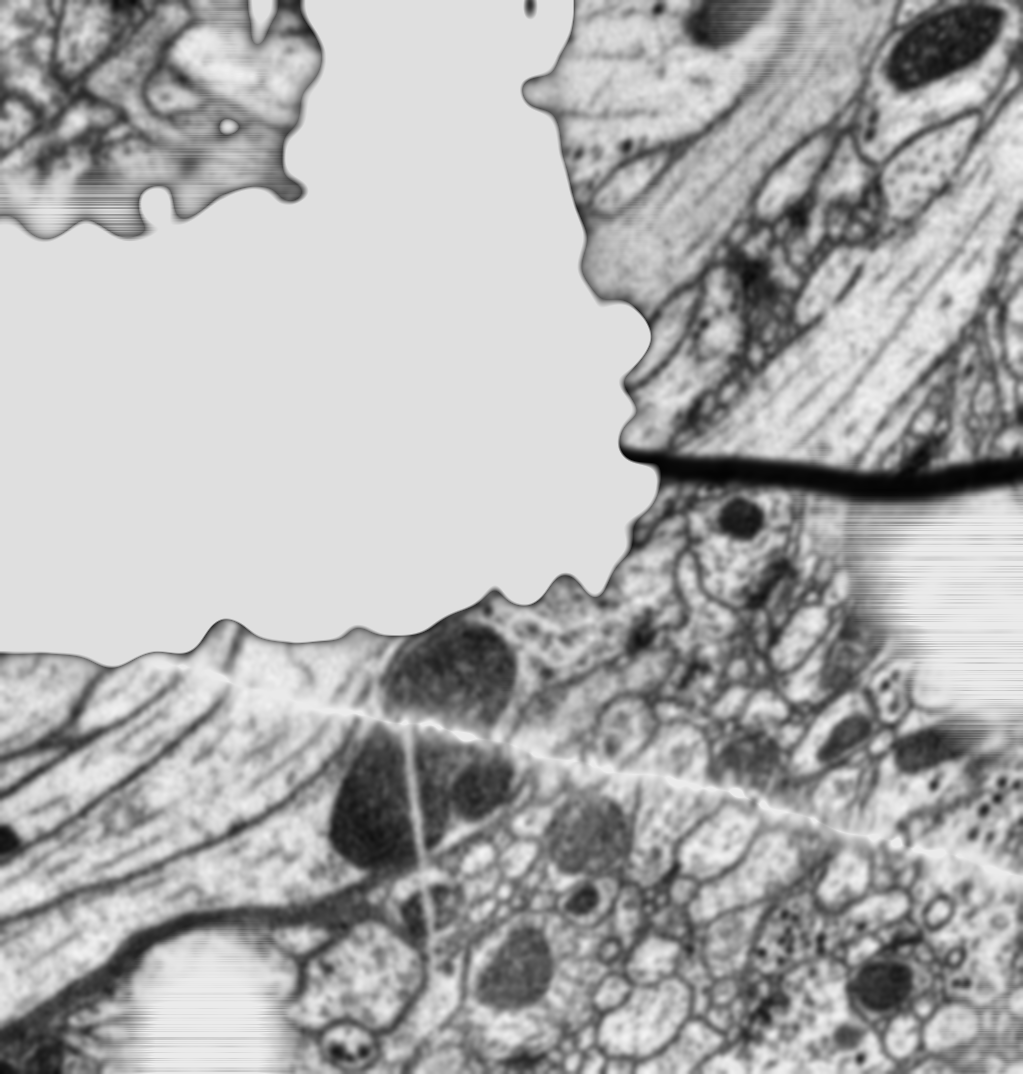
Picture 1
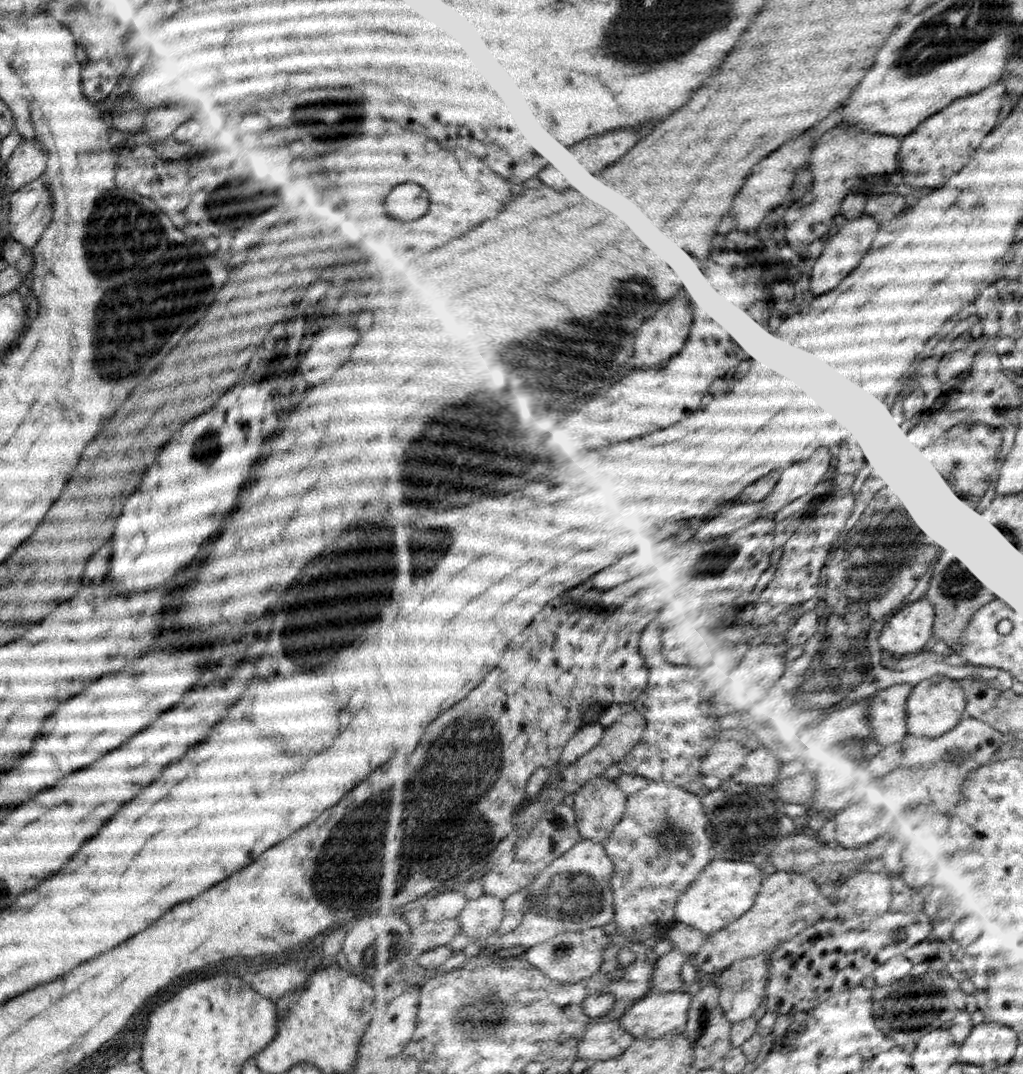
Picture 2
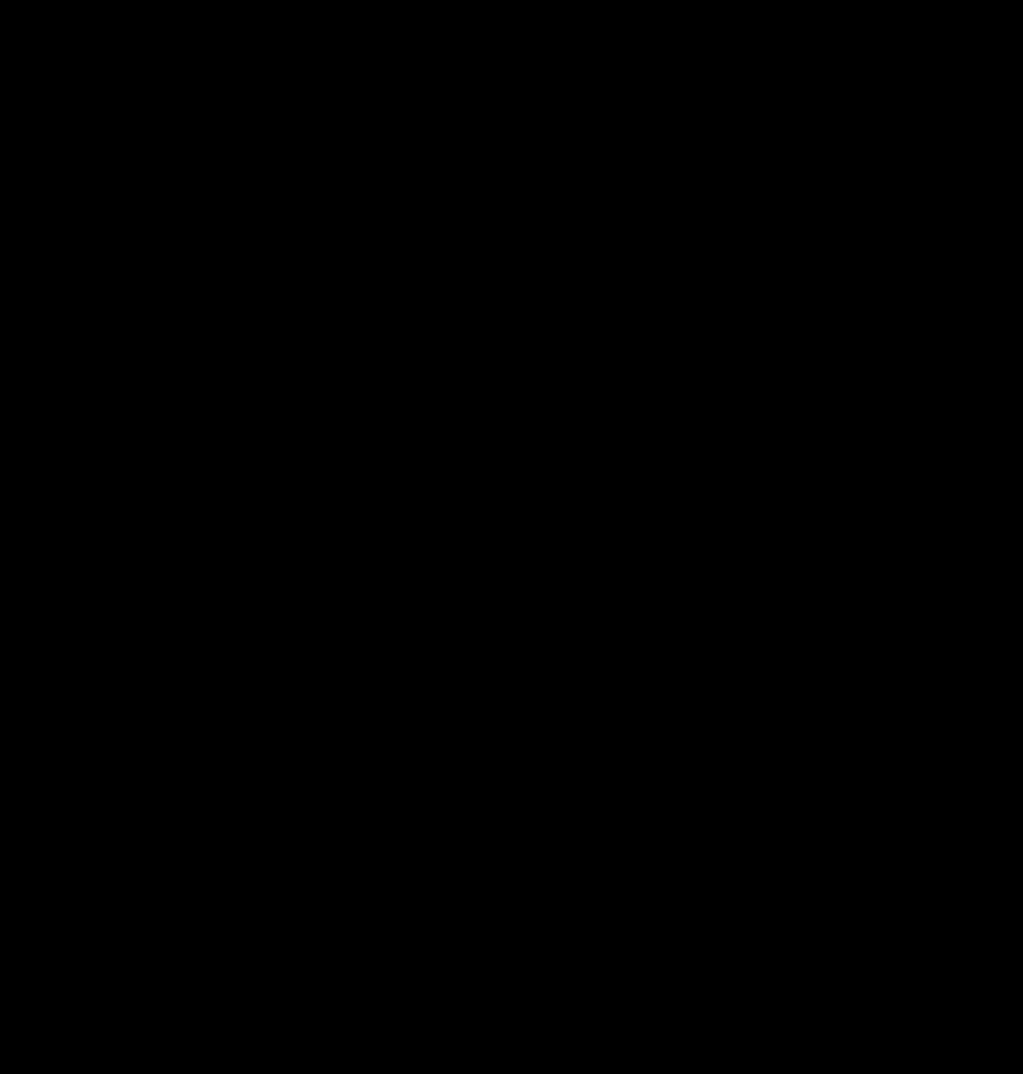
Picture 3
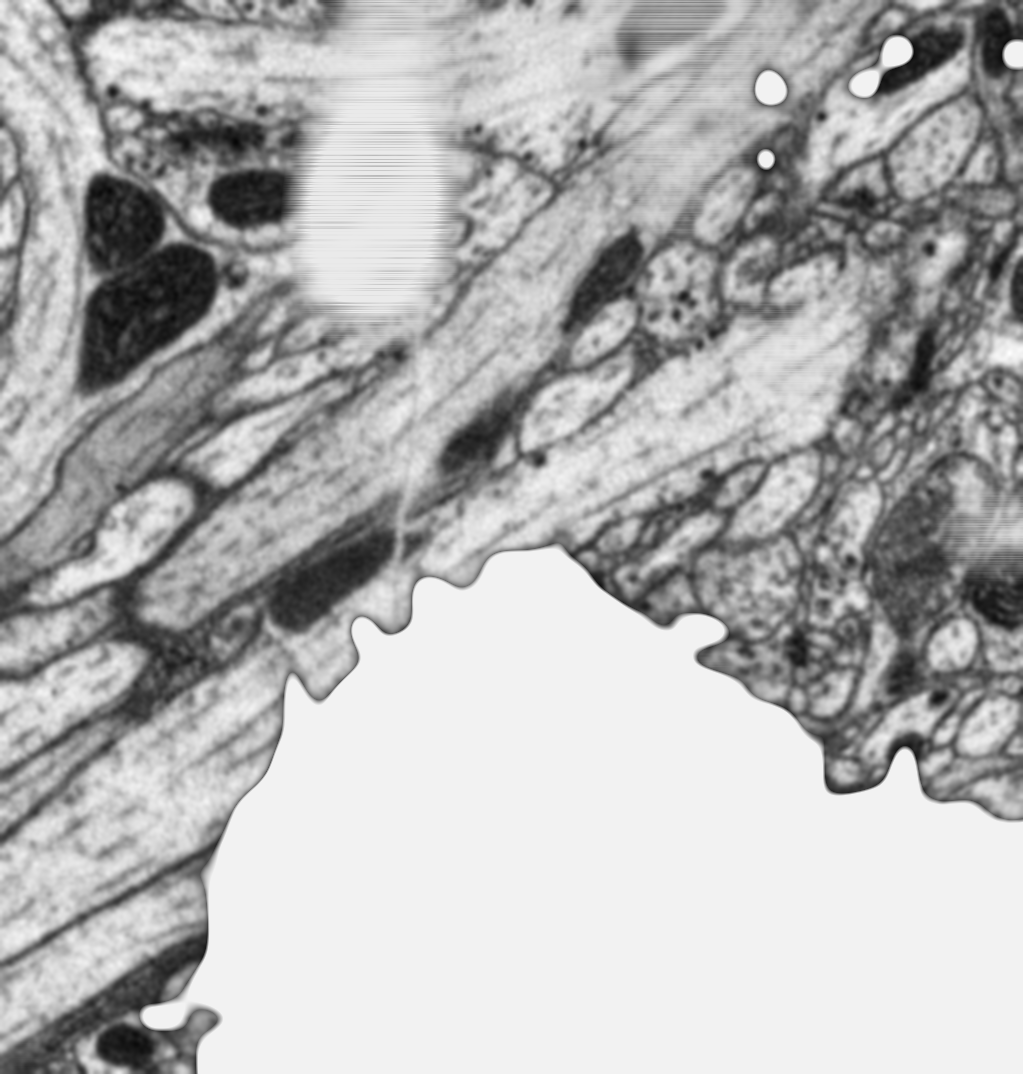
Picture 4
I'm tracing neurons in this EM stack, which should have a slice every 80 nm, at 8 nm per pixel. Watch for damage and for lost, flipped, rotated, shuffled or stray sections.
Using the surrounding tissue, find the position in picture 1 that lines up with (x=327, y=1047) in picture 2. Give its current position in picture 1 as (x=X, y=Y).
(x=375, y=1013)

